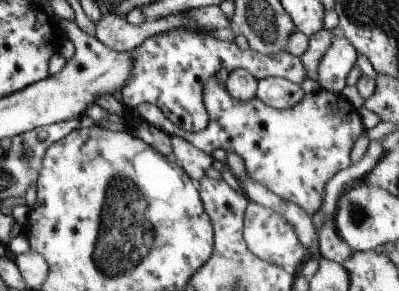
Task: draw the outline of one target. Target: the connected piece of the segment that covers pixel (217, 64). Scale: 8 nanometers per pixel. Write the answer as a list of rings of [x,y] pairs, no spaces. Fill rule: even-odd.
[[[184,29],[147,37],[132,51],[132,73],[120,91],[120,103],[129,110],[144,102],[155,105],[173,126],[187,132],[197,132],[206,127],[207,113],[201,89],[203,83],[219,69],[225,67],[228,72],[236,68],[245,69],[255,80],[276,76],[296,85],[307,77],[301,59],[286,51],[272,55],[262,55],[250,48],[241,51],[233,41],[221,41],[208,34],[189,33]]]

